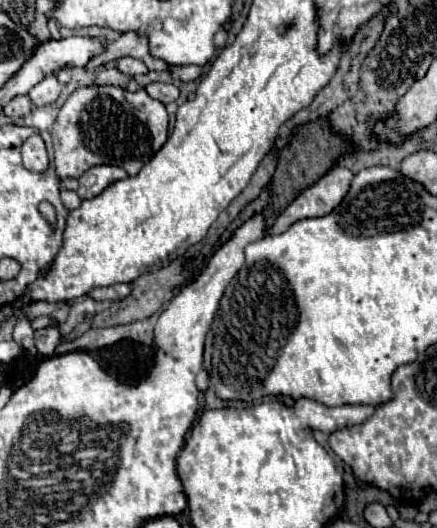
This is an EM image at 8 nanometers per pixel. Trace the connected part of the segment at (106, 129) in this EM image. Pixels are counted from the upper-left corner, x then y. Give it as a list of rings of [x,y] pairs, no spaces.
[[[88,85],[78,87],[62,105],[54,129],[54,157],[56,175],[80,177],[84,171],[96,165],[118,165],[128,175],[136,175],[168,137],[168,113],[166,107],[152,99],[144,89],[134,93],[114,85]]]

